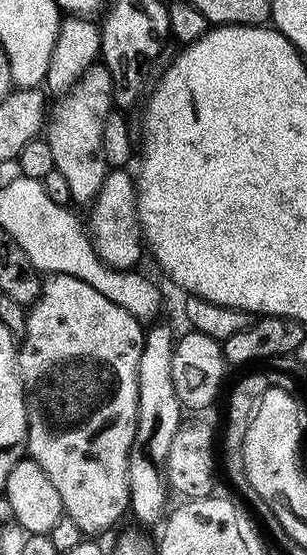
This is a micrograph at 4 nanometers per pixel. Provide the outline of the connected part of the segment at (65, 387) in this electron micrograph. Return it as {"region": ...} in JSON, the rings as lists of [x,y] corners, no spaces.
{"region":[[[47,274],[42,279],[42,292],[33,304],[28,307],[26,314],[26,332],[20,338],[18,348],[18,372],[22,374],[22,388],[26,390],[26,412],[28,413],[28,437],[26,445],[29,458],[35,459],[48,473],[52,485],[56,485],[56,493],[60,493],[60,501],[64,514],[72,517],[76,525],[80,525],[83,536],[98,537],[101,531],[114,527],[127,514],[130,505],[130,469],[132,456],[136,451],[137,411],[138,411],[138,370],[144,336],[143,324],[132,313],[120,309],[104,293],[92,289],[88,281],[80,281],[80,277],[68,275]]]}

